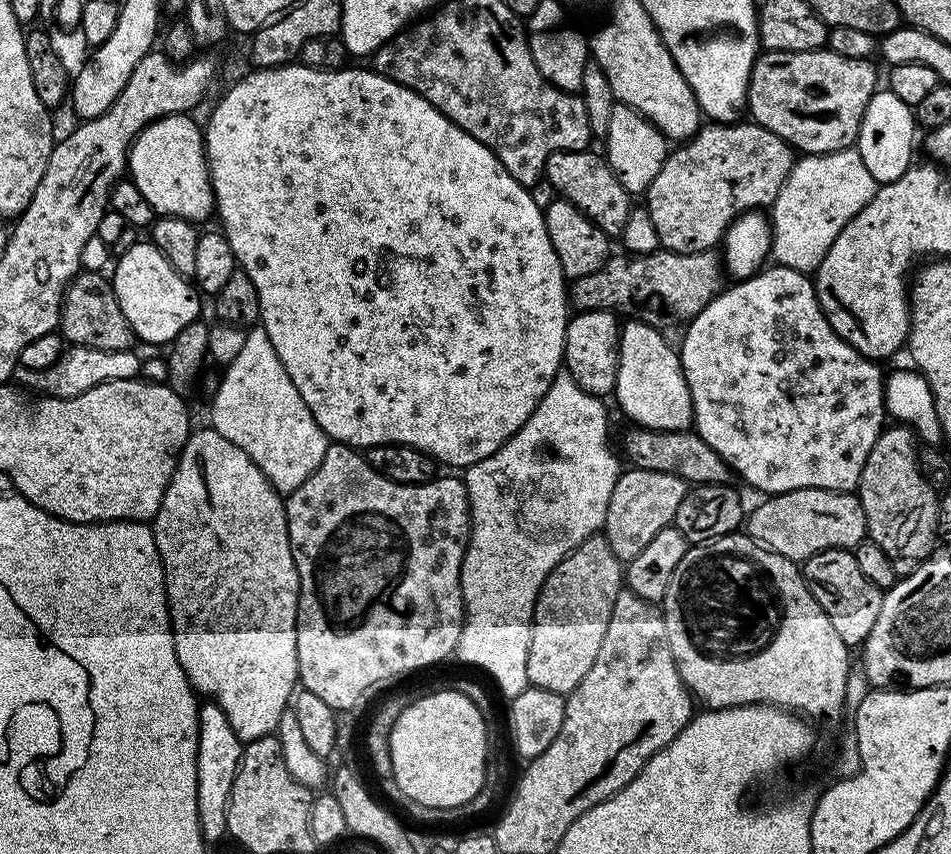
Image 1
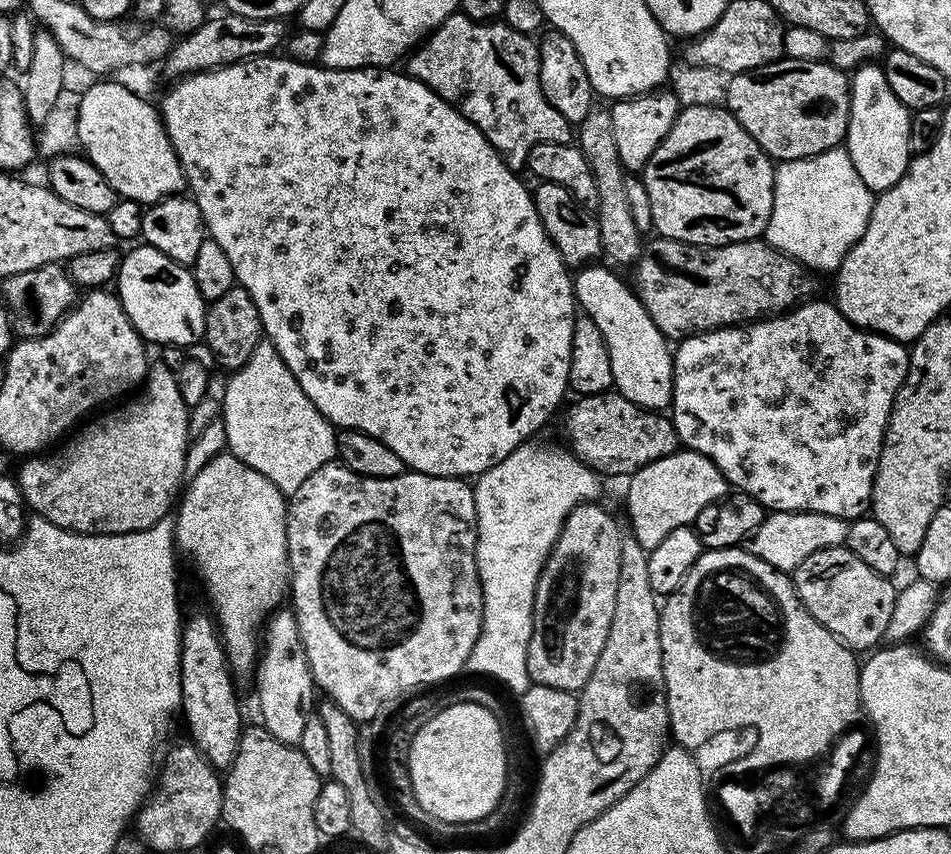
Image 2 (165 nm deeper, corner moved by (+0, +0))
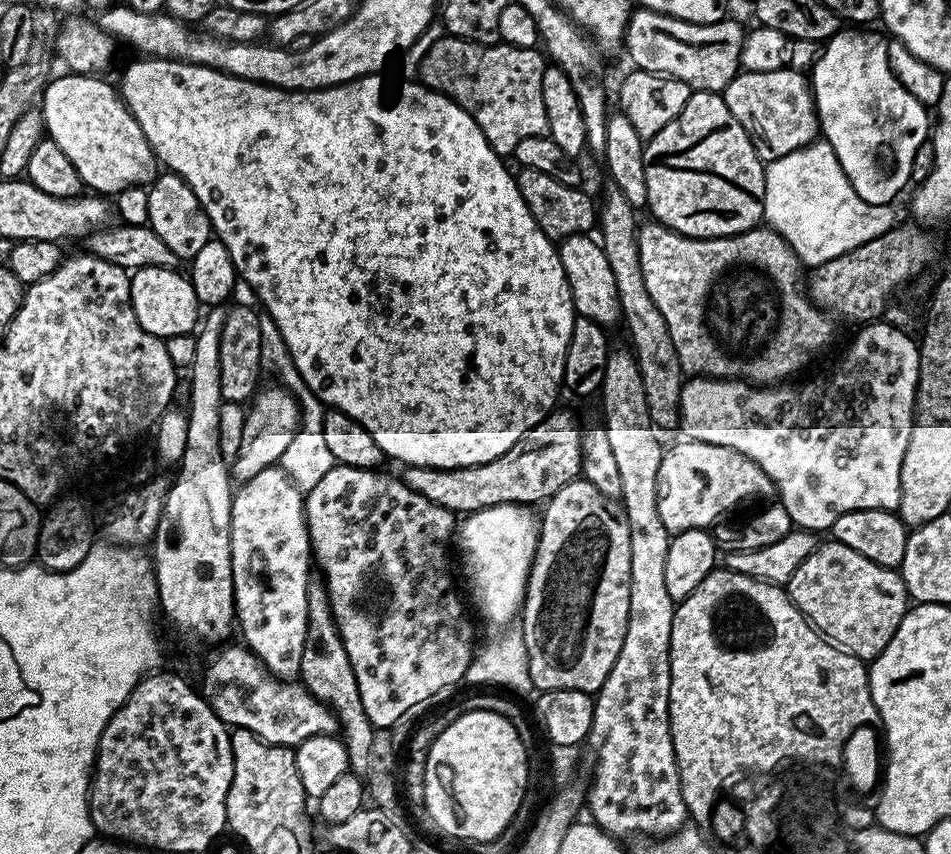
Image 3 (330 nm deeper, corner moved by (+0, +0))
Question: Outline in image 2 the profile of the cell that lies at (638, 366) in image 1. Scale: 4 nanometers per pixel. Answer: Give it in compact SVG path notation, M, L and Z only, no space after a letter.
M593 262L575 273L574 291L579 311L589 316L606 338L606 350L610 350L612 388L643 408L667 409L672 403L674 352L670 341L660 333L658 326L654 326L635 291L625 281L624 285L611 272L611 267L608 268L603 268L600 262Z

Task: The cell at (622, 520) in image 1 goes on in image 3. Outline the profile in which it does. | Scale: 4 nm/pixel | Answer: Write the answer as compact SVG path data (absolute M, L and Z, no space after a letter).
M687 438L681 441L665 451L658 466L658 515L669 534L691 528L711 529L723 512L730 511L747 496L773 495L770 478L753 460L738 454L738 450Z

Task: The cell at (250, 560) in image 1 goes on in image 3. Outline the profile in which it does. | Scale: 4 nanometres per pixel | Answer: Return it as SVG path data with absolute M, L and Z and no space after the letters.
M283 386L261 387L247 409L242 426L242 447L230 464L233 481L243 482L254 478L263 468L271 468L286 454L286 446L294 442L294 434L300 429L300 405L295 396Z

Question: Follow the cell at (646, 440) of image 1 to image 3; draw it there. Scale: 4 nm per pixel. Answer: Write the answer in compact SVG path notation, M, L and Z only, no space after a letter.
M560 411L549 412L542 422L538 422L538 426L531 428L517 444L510 446L510 450L506 450L506 454L494 458L494 462L466 466L465 468L427 468L410 464L403 469L403 482L406 486L410 486L410 490L430 498L432 502L438 502L438 506L457 514L477 512L495 504L536 506L536 503L539 505L541 502L547 502L555 492L562 490L562 486L577 479L581 475L583 466L581 429L576 429L576 420L570 413Z

